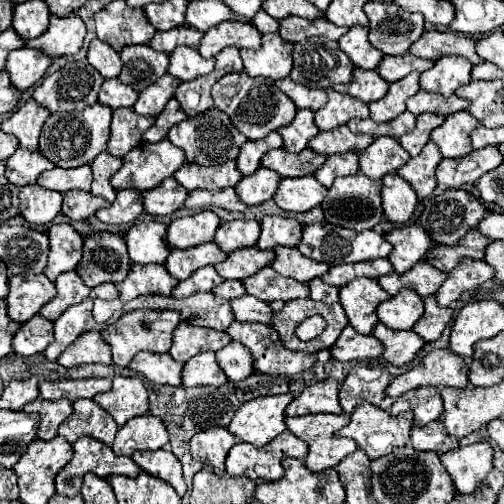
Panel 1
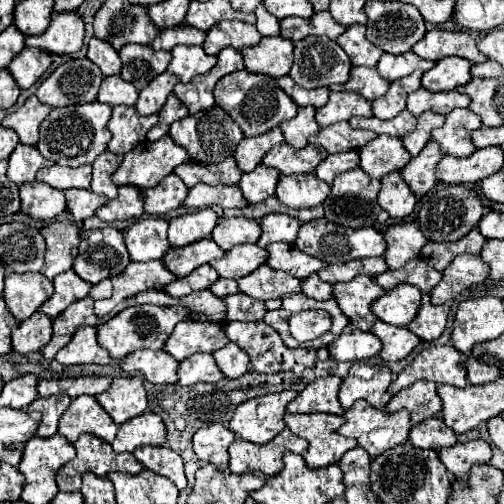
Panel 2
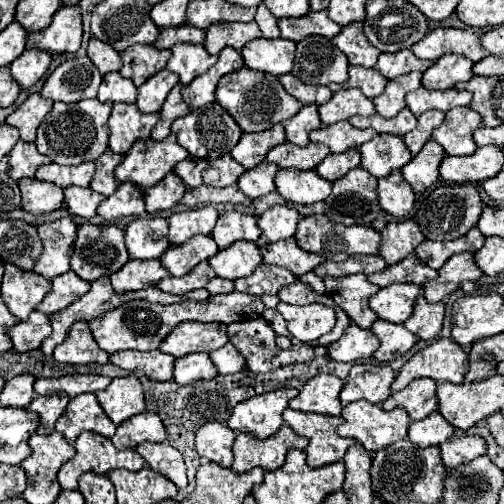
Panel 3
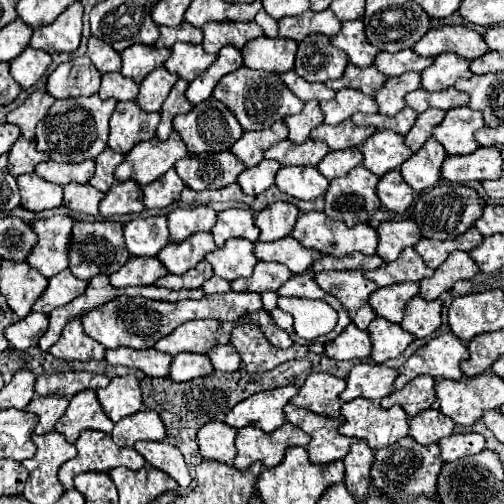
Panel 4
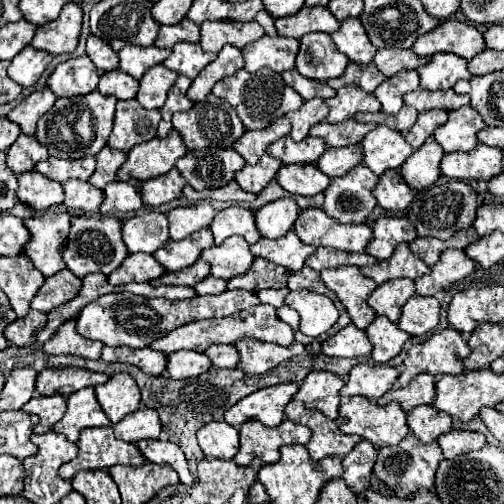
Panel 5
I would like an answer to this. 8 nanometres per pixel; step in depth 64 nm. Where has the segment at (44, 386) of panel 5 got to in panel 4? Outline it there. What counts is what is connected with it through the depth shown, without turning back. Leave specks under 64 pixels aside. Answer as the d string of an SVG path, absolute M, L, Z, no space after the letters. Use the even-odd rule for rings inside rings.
M62 372L62 374L42 374L36 380L36 392L40 396L60 394L66 398L72 398L74 394L82 390L96 390L104 388L110 382L104 374L92 374L92 372Z

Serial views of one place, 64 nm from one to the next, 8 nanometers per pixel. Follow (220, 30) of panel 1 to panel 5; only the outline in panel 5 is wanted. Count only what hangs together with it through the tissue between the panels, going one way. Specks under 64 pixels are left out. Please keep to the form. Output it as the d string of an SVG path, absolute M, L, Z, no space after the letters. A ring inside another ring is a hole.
M204 22L200 46L208 52L220 52L222 46L232 44L244 48L246 44L264 36L264 30L252 22Z

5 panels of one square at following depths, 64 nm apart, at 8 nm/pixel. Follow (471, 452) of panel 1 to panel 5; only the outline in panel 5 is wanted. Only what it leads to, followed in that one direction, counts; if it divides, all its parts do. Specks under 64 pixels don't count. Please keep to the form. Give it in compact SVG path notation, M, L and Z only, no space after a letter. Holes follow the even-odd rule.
M450 430L438 438L442 452L446 458L454 458L458 454L468 454L472 450L480 450L486 444L486 438L480 432L472 430Z

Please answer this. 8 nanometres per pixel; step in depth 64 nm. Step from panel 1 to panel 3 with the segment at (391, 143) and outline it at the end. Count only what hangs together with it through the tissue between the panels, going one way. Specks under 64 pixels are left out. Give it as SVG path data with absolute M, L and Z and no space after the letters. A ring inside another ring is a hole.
M376 134L372 140L360 146L362 166L376 178L388 176L392 170L402 168L410 158L410 150L400 136Z

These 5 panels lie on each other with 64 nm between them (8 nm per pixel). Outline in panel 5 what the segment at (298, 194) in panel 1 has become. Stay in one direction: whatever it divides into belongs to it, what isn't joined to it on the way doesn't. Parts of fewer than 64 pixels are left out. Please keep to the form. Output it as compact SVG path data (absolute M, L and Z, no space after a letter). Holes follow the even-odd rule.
M284 164L276 174L276 182L292 194L314 196L328 188L330 178L316 164Z

